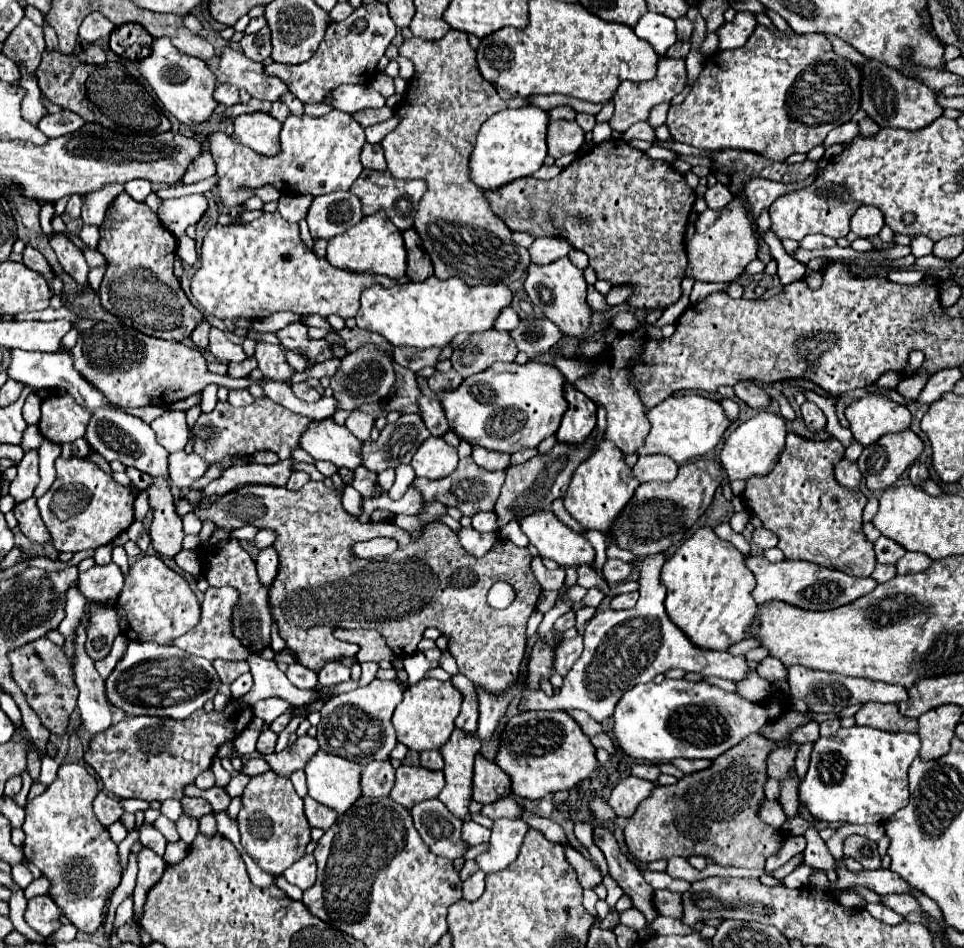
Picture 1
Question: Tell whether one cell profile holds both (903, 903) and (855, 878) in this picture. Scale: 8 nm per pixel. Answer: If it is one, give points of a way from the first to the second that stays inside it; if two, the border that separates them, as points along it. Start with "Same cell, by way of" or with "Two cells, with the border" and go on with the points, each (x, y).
Two cells, with the border (882, 896), (889, 896), (893, 893), (908, 893), (909, 895), (914, 894)

